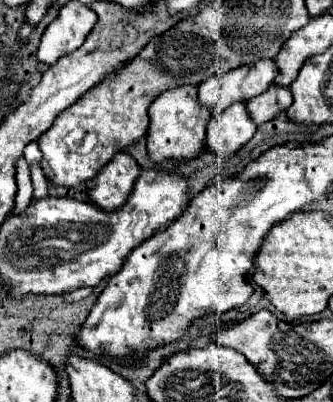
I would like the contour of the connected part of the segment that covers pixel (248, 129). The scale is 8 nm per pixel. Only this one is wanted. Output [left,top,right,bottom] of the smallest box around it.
[207,102,257,158]

